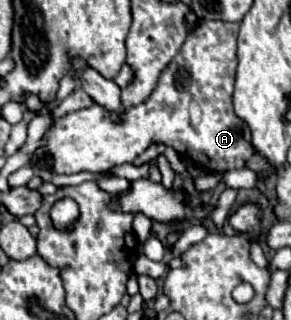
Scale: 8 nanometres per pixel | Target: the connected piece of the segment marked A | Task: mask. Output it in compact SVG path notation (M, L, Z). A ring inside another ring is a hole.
M198 20L194 30L188 34L180 52L168 62L162 70L160 80L148 100L138 106L122 110L120 122L114 122L102 106L92 104L90 108L76 110L58 118L48 134L46 144L38 148L42 156L46 150L54 156L54 166L50 166L58 174L76 174L82 170L88 172L108 172L116 166L134 162L142 152L146 152L152 144L164 144L174 148L186 162L196 166L202 172L228 172L234 168L242 168L244 162L254 154L250 146L250 130L248 126L234 116L232 110L232 92L234 92L234 74L236 74L236 36L240 24L222 22L222 20Z

